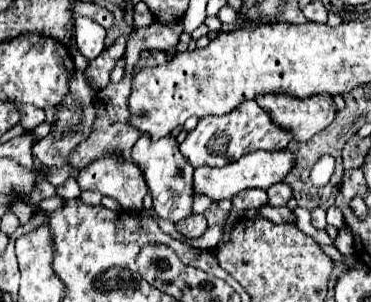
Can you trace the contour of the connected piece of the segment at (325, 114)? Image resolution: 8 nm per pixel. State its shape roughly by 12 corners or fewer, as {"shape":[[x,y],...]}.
{"shape":[[265,94],[257,104],[271,120],[311,140],[335,114],[329,94],[297,100]]}

